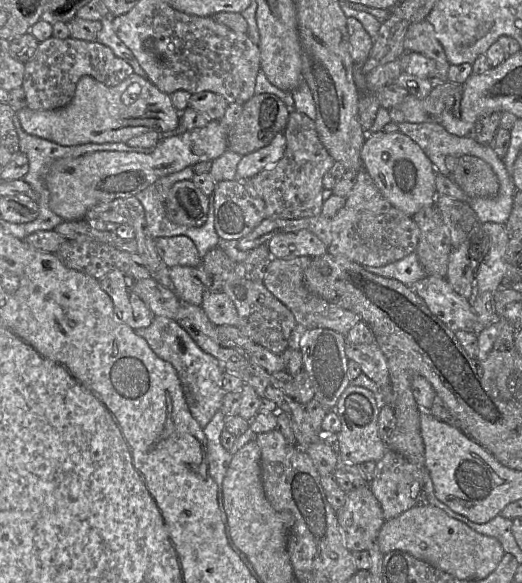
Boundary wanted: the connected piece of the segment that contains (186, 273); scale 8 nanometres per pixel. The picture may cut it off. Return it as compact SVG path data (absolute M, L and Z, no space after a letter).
M201 265L174 266L170 268L170 278L174 284L174 293L181 302L201 306L204 291L209 287L209 279Z

